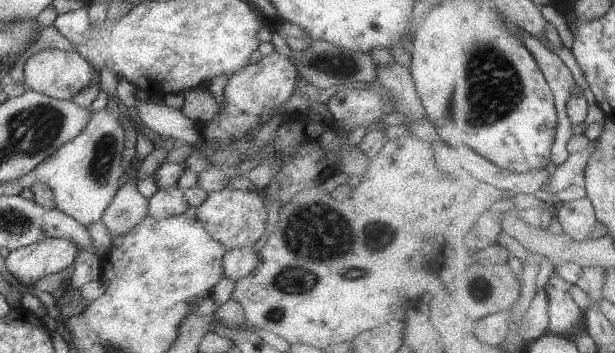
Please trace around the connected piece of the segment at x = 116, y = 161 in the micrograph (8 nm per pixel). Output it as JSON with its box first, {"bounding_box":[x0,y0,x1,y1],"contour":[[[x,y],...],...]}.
{"bounding_box":[16,107,125,226],"contour":[[[108,107],[91,111],[84,128],[68,142],[59,146],[49,157],[39,162],[29,173],[16,179],[23,188],[35,182],[46,183],[54,192],[56,208],[85,226],[101,217],[116,191],[122,186],[125,167],[122,149],[125,132],[118,122],[118,113]]]}

